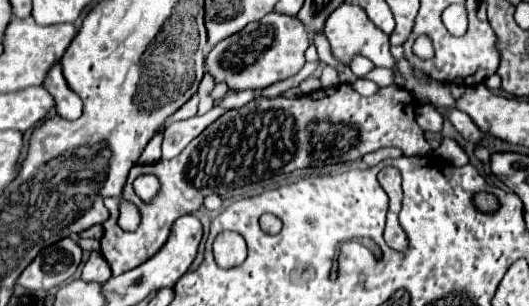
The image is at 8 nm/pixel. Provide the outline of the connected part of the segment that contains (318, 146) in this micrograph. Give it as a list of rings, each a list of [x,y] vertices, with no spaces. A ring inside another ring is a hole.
[[[340,84],[334,88],[322,90],[322,92],[316,90],[312,94],[300,96],[300,98],[284,98],[284,96],[274,98],[274,100],[254,98],[242,108],[232,108],[224,116],[220,116],[214,124],[210,124],[198,138],[194,138],[176,158],[158,160],[156,164],[150,164],[150,166],[134,166],[130,170],[130,174],[128,174],[130,178],[124,186],[124,198],[138,206],[138,210],[142,212],[142,220],[140,220],[140,226],[136,232],[124,232],[118,226],[118,198],[108,198],[106,208],[110,212],[110,218],[104,222],[104,236],[100,240],[102,256],[108,260],[114,276],[122,274],[124,270],[132,270],[132,268],[144,264],[168,242],[174,222],[180,216],[194,214],[202,206],[204,198],[210,194],[224,196],[224,194],[232,192],[234,188],[242,188],[242,186],[248,186],[248,184],[254,184],[260,180],[268,180],[276,174],[290,174],[294,170],[302,170],[308,166],[320,168],[324,164],[354,162],[354,160],[360,160],[364,154],[376,152],[378,146],[396,146],[406,156],[430,156],[434,150],[428,144],[428,140],[424,138],[424,130],[416,124],[416,118],[414,118],[416,108],[418,108],[416,98],[404,88],[384,86],[374,96],[362,98],[348,84]],[[144,174],[154,174],[160,180],[160,190],[150,202],[136,198],[136,192],[132,188],[132,182]]]

